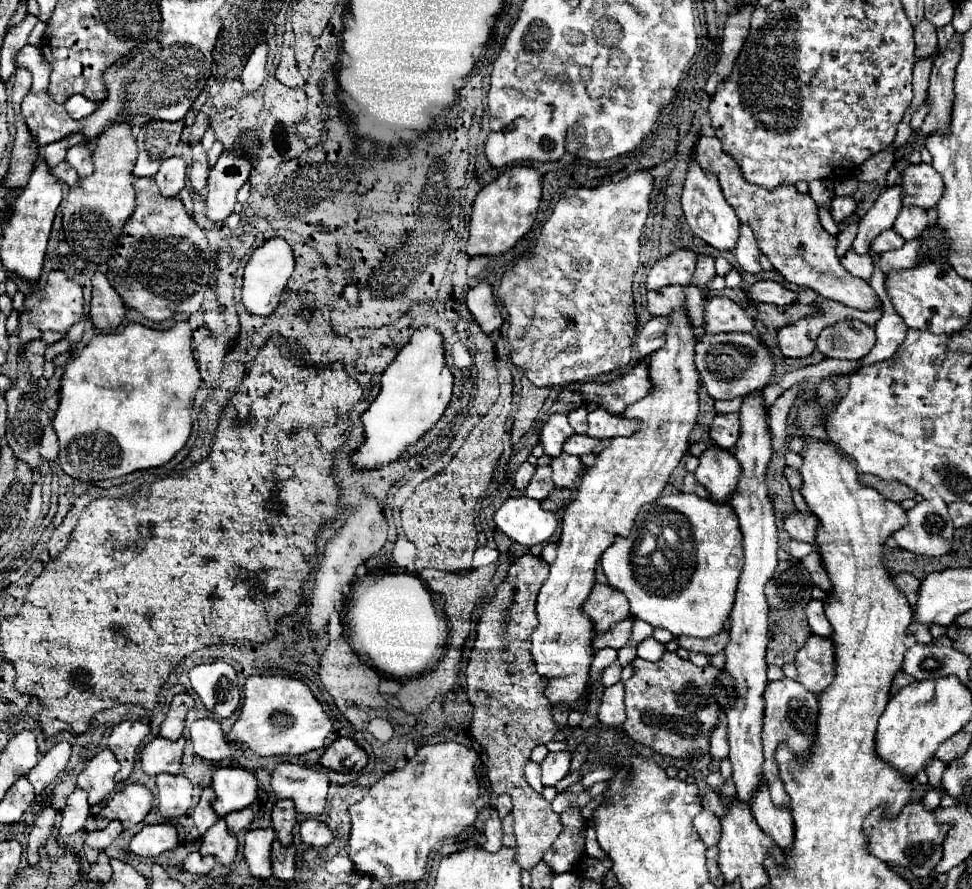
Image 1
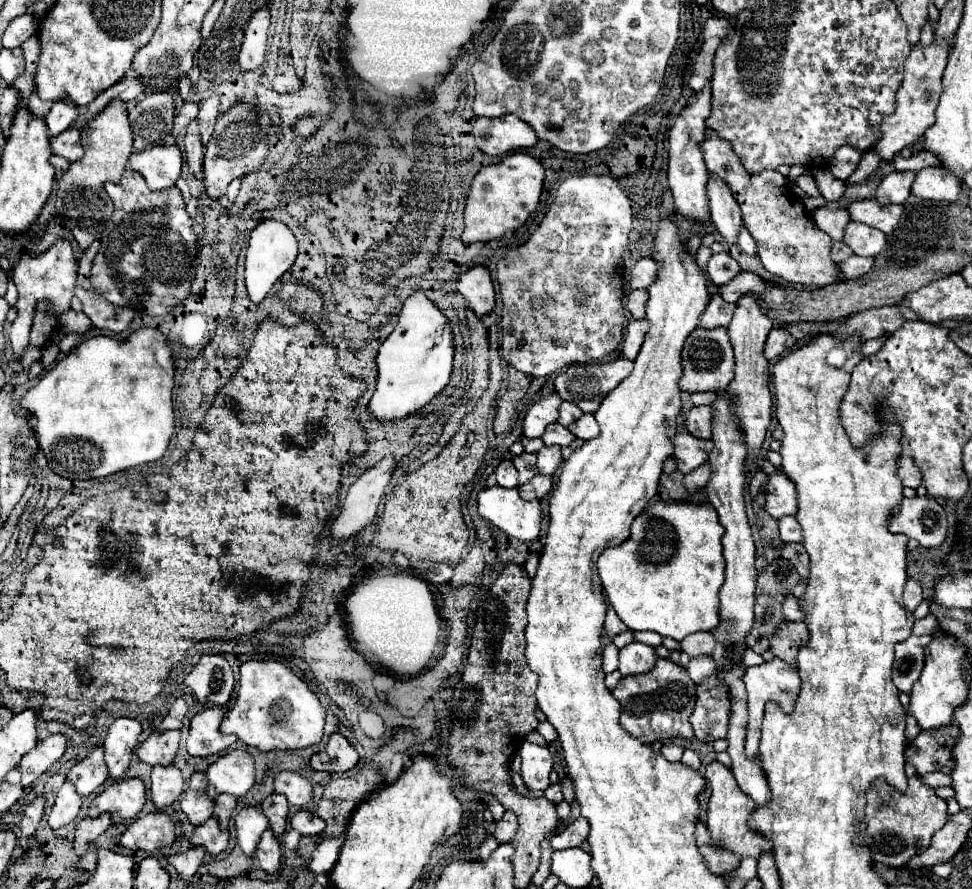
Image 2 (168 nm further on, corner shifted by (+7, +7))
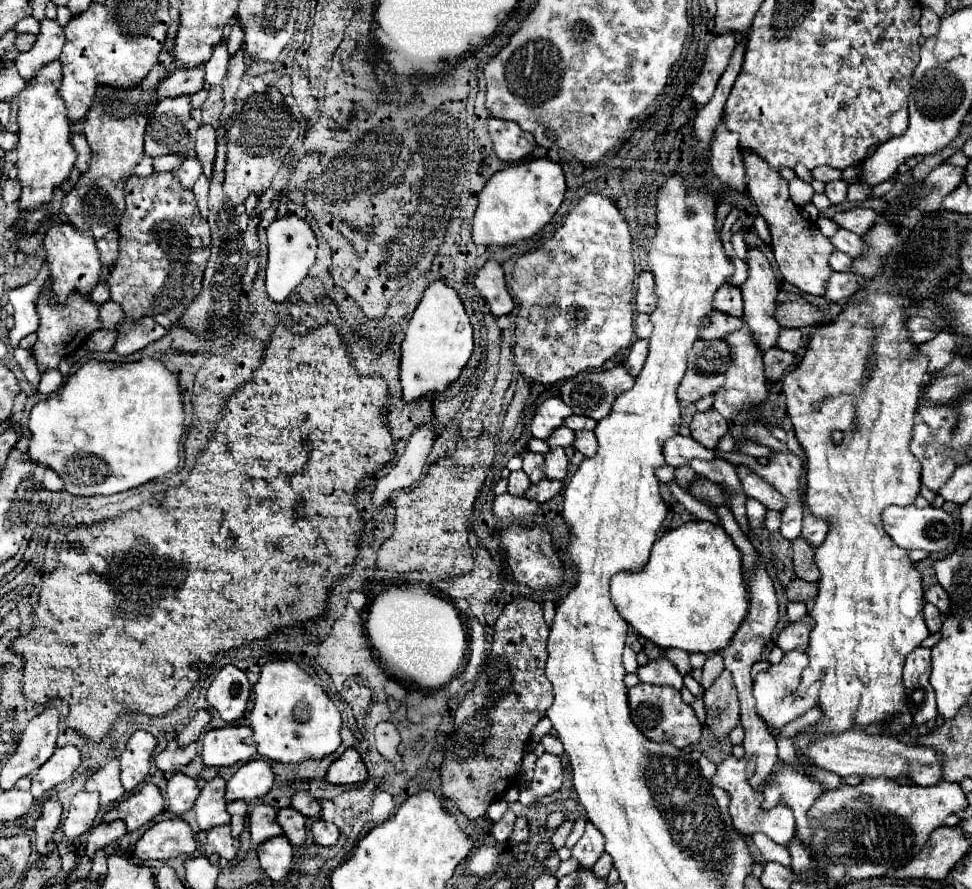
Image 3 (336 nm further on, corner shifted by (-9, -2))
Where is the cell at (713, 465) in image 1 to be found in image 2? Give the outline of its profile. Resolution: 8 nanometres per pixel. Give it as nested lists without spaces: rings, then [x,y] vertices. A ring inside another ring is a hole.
[[[678,432],[672,438],[672,444],[674,444],[672,458],[676,460],[676,468],[682,474],[688,474],[688,472],[696,470],[700,464],[704,464],[708,460],[708,452],[712,450],[710,440],[696,438],[688,432]]]

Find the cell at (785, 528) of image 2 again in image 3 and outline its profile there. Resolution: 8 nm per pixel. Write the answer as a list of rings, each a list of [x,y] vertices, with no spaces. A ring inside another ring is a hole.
[[[806,513],[800,537],[806,539],[812,547],[818,547],[824,541],[824,535],[826,535],[826,523],[824,521],[816,521],[816,519],[812,519],[810,513]]]

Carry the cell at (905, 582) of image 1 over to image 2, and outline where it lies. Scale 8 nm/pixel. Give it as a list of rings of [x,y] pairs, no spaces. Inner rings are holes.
[[[908,580],[906,586],[904,586],[904,606],[906,606],[910,612],[914,612],[916,606],[918,606],[922,600],[924,600],[924,592],[922,592],[920,584],[914,582],[914,580]]]

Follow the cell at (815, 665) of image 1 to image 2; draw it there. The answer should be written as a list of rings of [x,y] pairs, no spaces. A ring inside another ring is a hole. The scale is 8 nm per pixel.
[[[782,622],[770,640],[770,652],[796,666],[798,646],[806,640],[808,640],[808,628],[804,622]]]

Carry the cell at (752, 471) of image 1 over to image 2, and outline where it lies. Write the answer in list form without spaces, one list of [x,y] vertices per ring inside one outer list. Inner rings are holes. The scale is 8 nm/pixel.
[[[748,292],[744,298],[740,298],[740,302],[736,304],[736,310],[734,310],[734,318],[728,326],[728,336],[730,336],[732,348],[734,348],[734,356],[736,356],[734,380],[728,386],[728,392],[734,396],[732,410],[742,422],[742,430],[744,430],[746,446],[748,446],[748,458],[752,458],[752,460],[760,454],[760,446],[764,442],[764,436],[768,432],[770,418],[772,418],[772,396],[770,396],[770,388],[768,388],[770,372],[768,372],[768,360],[762,354],[764,342],[772,328],[774,328],[774,322],[760,310],[756,294]]]

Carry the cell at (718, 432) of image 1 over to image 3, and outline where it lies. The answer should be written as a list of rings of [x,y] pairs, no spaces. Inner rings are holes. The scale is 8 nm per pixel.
[[[710,409],[706,413],[696,413],[692,417],[690,431],[692,431],[692,437],[698,443],[702,443],[706,449],[716,449],[720,437],[728,433],[728,423],[722,419],[720,413]]]

